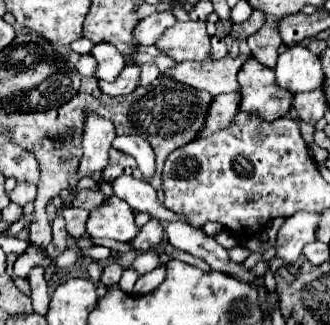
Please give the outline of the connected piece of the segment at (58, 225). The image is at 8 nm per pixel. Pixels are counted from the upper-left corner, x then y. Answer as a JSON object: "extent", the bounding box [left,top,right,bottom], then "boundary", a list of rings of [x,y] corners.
{"extent":[45,214,67,262],"boundary":[[[57,214],[57,216],[55,216],[55,220],[53,220],[53,240],[51,240],[51,244],[49,244],[45,250],[47,250],[49,258],[51,258],[51,262],[55,262],[55,258],[57,258],[65,248],[67,248],[65,220],[63,220],[63,216],[61,216],[61,214]]]}

